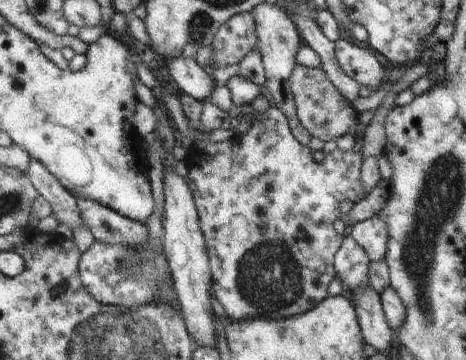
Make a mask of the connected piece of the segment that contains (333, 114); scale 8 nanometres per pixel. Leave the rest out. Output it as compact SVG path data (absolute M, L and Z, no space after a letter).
M294 65L288 84L293 94L296 116L311 137L314 136L314 138L326 142L335 140L342 134L352 134L359 139L362 127L357 120L358 113L354 112L352 106L340 96L321 68Z

